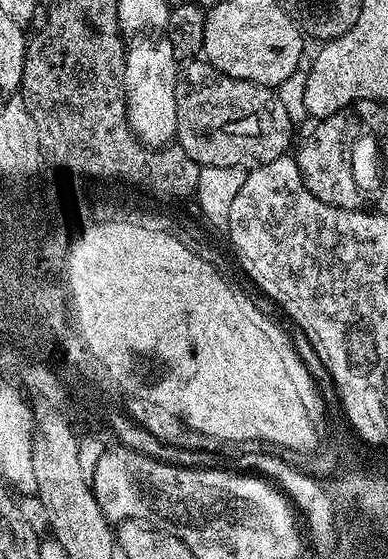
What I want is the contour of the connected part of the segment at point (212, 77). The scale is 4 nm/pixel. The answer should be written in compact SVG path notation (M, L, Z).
M204 59L186 61L178 68L177 82L175 83L175 115L177 116L176 144L184 153L191 155L191 159L195 159L197 165L202 167L206 165L214 165L215 167L256 167L271 163L290 152L289 140L292 139L293 129L295 129L295 122L287 115L287 107L283 107L283 103L277 98L276 92L270 86L256 85L250 81L240 81L234 77L229 77L226 73L218 71L214 65L210 65Z

